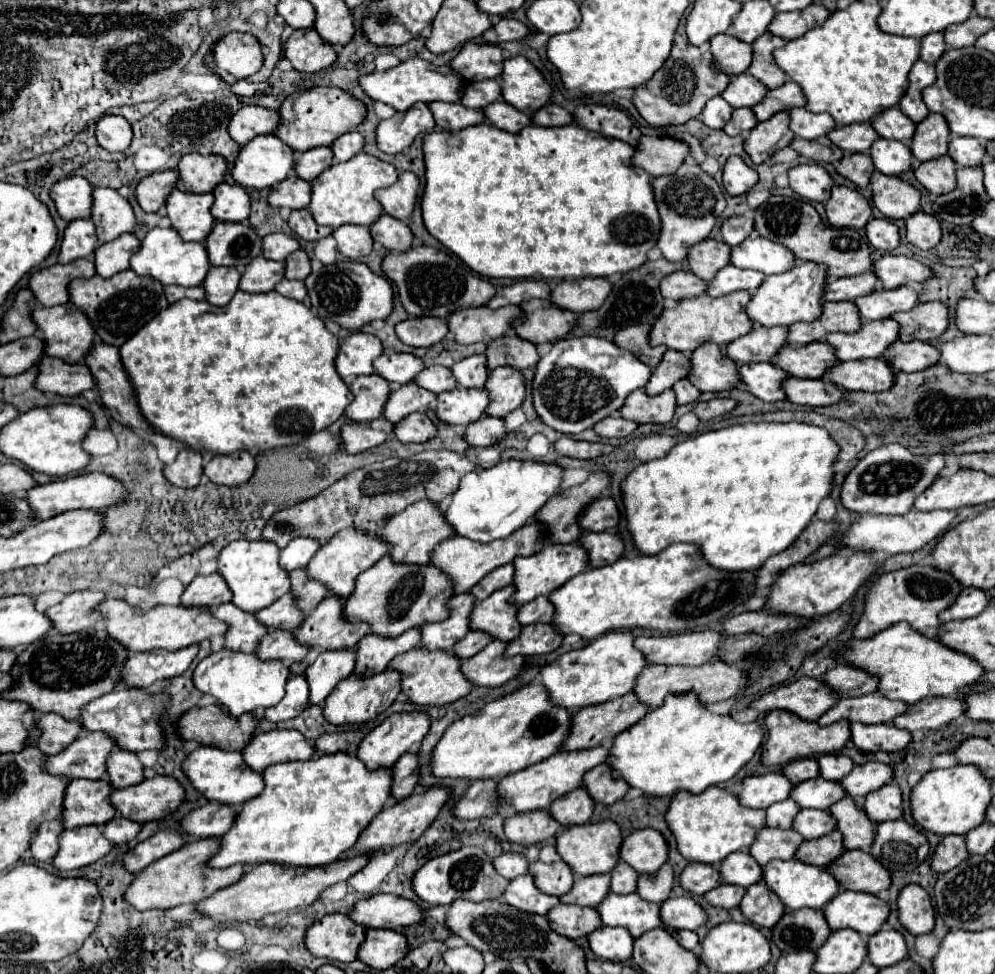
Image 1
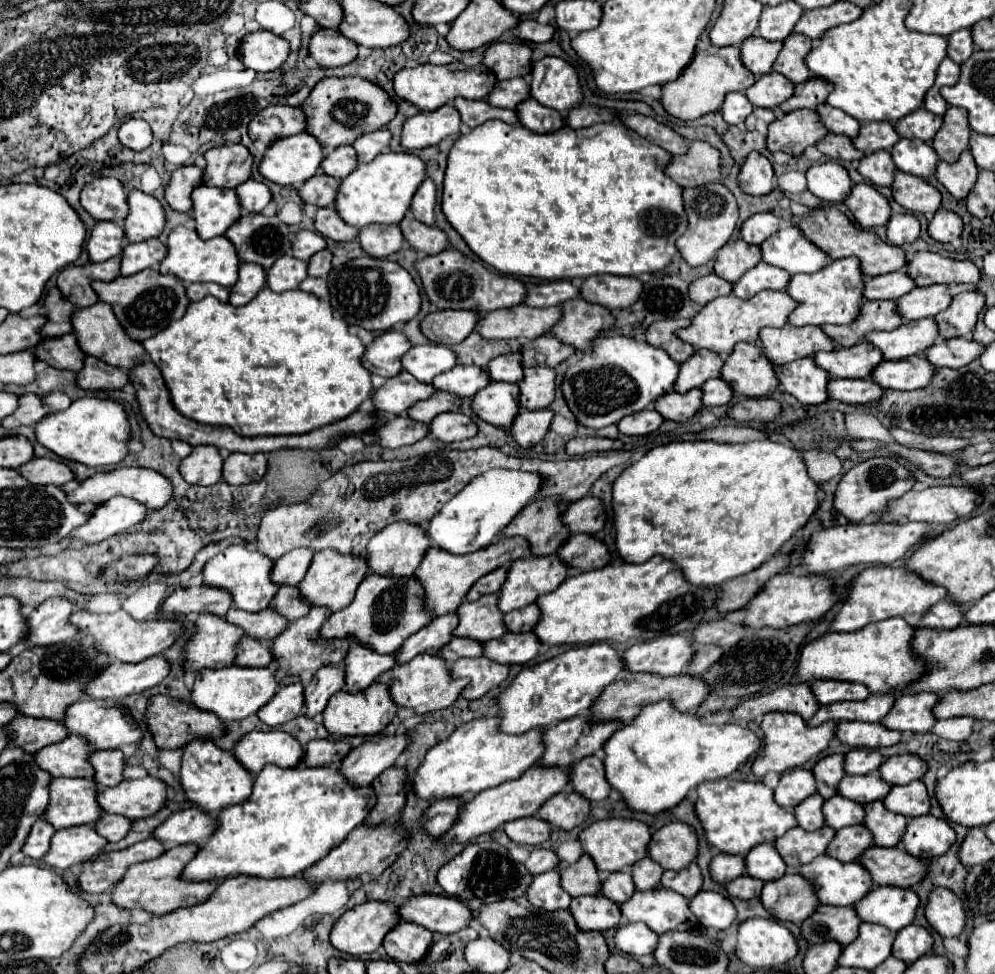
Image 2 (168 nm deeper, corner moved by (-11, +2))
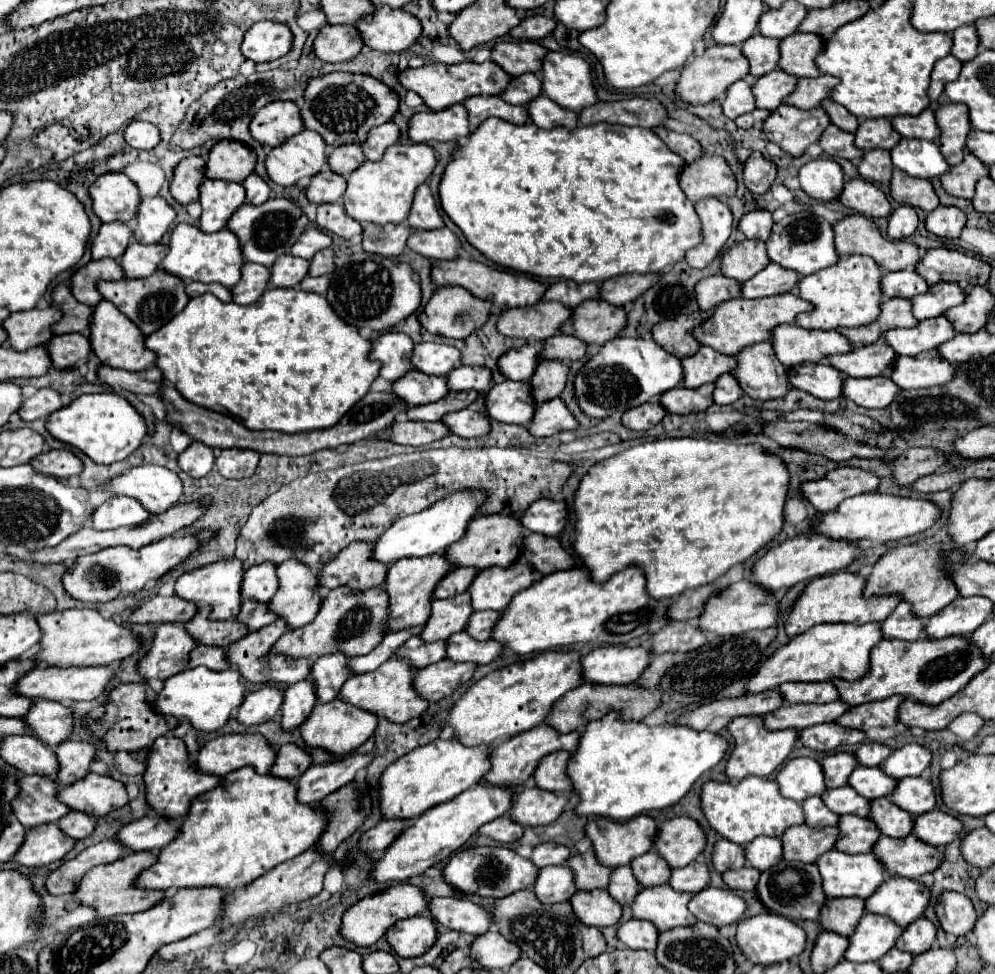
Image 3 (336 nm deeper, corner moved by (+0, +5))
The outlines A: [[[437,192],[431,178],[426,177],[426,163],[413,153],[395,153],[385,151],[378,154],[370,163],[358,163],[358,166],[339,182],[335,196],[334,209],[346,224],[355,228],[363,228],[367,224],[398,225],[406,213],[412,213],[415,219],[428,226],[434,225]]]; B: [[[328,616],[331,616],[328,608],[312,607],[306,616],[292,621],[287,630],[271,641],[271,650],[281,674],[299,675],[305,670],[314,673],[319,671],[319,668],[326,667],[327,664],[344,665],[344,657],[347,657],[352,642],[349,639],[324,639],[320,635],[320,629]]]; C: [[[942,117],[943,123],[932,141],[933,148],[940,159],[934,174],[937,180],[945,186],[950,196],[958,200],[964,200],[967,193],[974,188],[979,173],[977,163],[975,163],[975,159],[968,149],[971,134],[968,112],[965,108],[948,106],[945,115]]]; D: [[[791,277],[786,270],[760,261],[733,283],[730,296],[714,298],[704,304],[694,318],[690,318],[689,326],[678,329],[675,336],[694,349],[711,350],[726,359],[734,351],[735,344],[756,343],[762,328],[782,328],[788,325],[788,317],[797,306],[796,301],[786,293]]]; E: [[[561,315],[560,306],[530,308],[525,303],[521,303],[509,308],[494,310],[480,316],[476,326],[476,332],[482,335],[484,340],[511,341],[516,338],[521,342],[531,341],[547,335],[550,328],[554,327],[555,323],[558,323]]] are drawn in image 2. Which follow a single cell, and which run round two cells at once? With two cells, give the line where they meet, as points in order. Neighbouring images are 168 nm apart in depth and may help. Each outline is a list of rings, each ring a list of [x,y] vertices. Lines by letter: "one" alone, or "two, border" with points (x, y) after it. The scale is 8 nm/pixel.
A: two, border (425, 176), (412, 195), (409, 211)
B: one
C: two, border (967, 149), (953, 162), (940, 160)
D: two, border (785, 291), (762, 290), (746, 298), (739, 298), (732, 294)
E: one

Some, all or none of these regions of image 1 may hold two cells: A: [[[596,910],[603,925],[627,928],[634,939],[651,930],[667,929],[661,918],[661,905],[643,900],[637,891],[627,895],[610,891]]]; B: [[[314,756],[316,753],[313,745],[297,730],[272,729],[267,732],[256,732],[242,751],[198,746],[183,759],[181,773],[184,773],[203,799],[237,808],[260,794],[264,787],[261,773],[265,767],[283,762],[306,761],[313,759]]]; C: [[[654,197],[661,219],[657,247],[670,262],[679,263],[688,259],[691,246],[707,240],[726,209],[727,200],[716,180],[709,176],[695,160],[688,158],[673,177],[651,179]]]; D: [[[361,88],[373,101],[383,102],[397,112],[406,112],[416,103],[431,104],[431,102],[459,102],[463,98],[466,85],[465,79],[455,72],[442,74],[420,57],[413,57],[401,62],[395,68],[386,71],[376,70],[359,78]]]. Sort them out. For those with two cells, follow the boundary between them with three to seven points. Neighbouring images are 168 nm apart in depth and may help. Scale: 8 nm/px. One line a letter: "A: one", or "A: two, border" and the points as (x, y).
A: one
B: two, border (241, 751), (244, 763), (249, 768), (260, 773)
C: one
D: one

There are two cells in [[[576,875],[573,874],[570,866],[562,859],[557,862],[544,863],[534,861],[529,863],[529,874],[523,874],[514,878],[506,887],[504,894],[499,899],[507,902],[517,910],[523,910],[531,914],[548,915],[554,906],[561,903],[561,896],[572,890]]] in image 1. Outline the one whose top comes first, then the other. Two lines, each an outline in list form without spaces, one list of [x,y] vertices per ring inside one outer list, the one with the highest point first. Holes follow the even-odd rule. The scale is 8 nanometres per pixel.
[[[562,859],[553,863],[530,862],[529,873],[540,891],[558,898],[572,890],[576,877],[570,866]]]
[[[530,873],[510,881],[499,899],[517,910],[539,915],[548,915],[554,906],[561,903],[557,896],[551,896],[540,891]]]

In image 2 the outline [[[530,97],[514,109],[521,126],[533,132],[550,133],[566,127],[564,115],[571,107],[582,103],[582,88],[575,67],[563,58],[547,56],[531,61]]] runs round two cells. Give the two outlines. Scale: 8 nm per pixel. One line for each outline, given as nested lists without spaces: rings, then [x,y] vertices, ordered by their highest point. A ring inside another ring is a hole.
[[[547,56],[539,60],[531,61],[531,70],[529,75],[530,98],[537,100],[539,104],[547,106],[566,115],[571,107],[582,103],[582,88],[575,67],[563,58]]]
[[[530,97],[519,102],[514,110],[520,125],[533,132],[550,133],[566,127],[564,115]]]

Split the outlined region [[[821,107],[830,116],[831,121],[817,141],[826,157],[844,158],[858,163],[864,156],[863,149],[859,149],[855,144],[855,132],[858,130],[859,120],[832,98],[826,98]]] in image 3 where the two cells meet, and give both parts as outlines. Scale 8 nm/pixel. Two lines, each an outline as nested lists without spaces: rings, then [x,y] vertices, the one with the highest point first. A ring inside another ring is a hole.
[[[826,98],[821,107],[830,116],[830,121],[836,127],[852,134],[855,134],[858,130],[859,120],[857,117],[853,113],[849,113],[848,109],[838,104],[837,101],[833,101],[832,98]]]
[[[830,122],[826,130],[820,136],[817,143],[825,152],[826,157],[844,158],[858,163],[864,156],[863,149],[859,149],[855,144],[855,134],[847,133]]]

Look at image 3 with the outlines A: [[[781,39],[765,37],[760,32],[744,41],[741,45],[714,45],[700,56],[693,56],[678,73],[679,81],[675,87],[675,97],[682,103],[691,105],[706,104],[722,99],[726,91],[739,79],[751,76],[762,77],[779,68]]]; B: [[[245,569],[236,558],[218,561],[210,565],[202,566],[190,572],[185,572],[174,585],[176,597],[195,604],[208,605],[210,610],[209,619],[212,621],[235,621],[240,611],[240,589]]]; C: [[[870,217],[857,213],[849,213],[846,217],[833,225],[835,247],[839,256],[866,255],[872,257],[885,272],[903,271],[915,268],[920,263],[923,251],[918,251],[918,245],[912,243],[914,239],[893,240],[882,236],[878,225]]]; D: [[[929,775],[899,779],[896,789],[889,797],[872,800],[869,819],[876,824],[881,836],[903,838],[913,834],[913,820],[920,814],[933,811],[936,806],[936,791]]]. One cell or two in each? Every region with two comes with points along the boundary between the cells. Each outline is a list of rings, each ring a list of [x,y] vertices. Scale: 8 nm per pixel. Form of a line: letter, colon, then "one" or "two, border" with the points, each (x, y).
A: two, border (740, 45), (741, 52), (749, 64), (749, 75)
B: one
C: one
D: two, border (889, 797), (901, 808), (914, 816)

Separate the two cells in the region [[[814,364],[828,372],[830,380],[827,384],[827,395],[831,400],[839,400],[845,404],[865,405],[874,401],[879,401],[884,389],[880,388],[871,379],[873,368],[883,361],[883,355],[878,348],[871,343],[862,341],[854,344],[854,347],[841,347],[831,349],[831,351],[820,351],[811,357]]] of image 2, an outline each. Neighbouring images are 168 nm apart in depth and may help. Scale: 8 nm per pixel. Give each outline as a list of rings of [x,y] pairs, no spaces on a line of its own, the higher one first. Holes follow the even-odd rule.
[[[865,340],[854,347],[820,351],[811,358],[816,366],[828,372],[830,378],[843,379],[871,379],[873,368],[884,360],[882,352]]]
[[[830,378],[827,384],[828,398],[848,405],[865,405],[879,401],[883,391],[883,388],[869,378]]]

